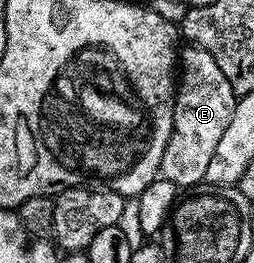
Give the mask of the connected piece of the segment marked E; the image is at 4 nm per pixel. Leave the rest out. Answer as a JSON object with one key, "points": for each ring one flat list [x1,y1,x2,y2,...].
{"points":[[186,45,179,54,177,97,173,100,173,131,167,140,167,148,163,148,159,177,178,188,193,186,196,182,204,183,211,156,215,156,215,148,227,124,231,124,237,100,238,95,233,93,231,84,227,84,227,76,223,76,219,64,215,64,215,56,198,46]]}

